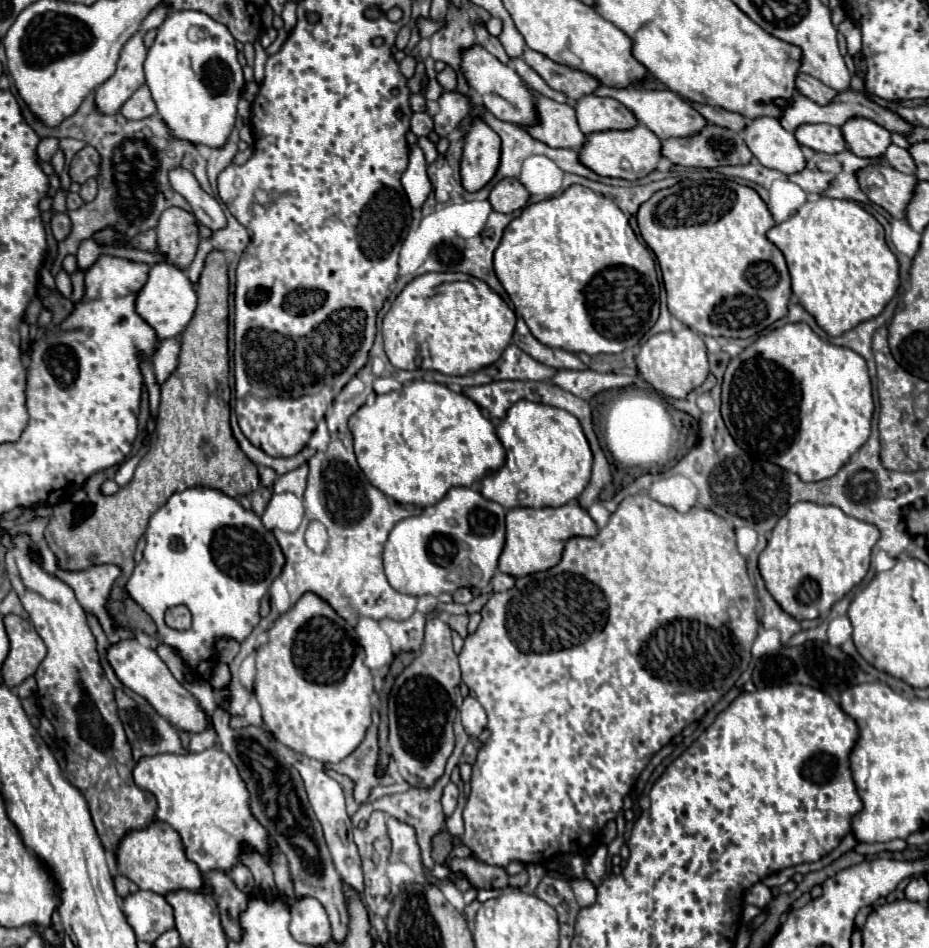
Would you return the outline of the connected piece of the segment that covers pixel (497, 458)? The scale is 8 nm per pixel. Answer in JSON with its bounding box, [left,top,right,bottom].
[348,380,506,506]

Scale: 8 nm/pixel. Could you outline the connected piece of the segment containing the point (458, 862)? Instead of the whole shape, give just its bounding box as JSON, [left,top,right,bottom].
[450,858,528,888]

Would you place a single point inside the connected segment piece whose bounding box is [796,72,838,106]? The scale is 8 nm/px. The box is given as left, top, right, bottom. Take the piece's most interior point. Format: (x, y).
(810, 87)

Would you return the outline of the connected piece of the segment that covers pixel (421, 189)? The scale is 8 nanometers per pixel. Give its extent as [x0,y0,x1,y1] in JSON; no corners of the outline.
[402,146,432,208]

